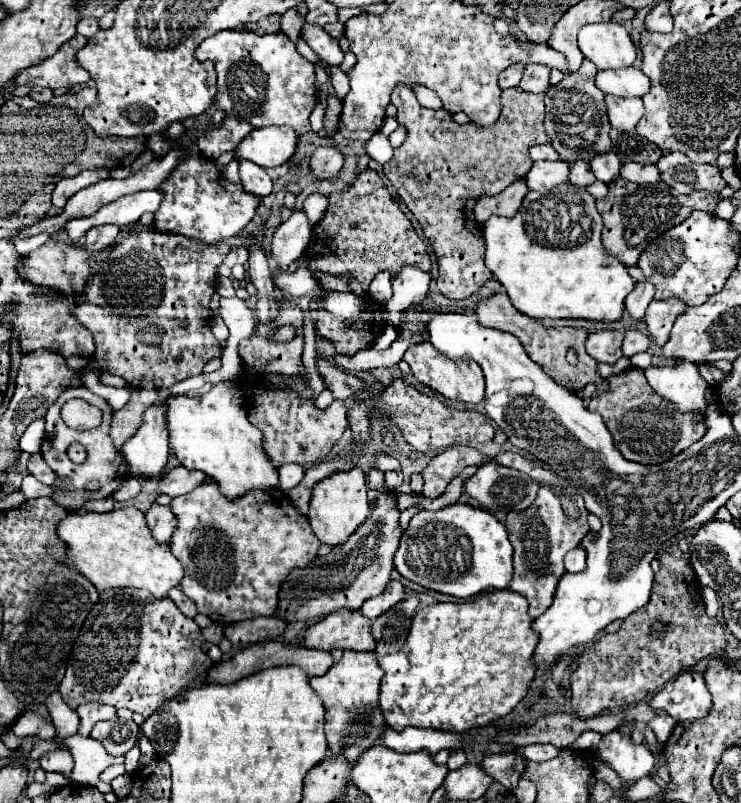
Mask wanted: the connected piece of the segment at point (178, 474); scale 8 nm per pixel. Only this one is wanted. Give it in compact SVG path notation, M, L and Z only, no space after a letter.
M178 466L174 470L170 470L168 474L164 474L164 478L160 480L156 492L158 494L168 494L170 498L186 494L188 490L200 486L206 480L204 472L196 472L196 470L186 470L184 466Z

